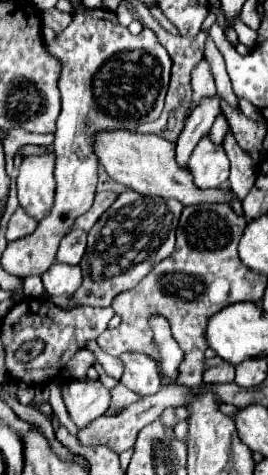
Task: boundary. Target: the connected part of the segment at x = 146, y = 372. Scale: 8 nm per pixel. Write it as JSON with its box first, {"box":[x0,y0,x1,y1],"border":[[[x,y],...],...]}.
{"box":[120,355,160,395],"border":[[[120,355],[124,361],[122,383],[132,385],[132,391],[138,395],[154,395],[160,389],[160,377],[156,363],[146,355]]]}

